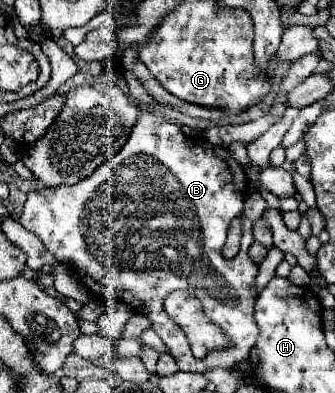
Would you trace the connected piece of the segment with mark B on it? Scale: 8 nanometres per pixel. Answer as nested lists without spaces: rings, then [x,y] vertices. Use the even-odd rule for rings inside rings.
[[[141,111],[141,119],[137,119],[137,123],[133,125],[133,131],[131,131],[127,143],[121,147],[121,151],[119,151],[117,155],[113,155],[113,159],[105,161],[101,167],[97,167],[97,171],[95,171],[93,175],[89,175],[87,179],[79,181],[77,185],[71,185],[71,187],[69,187],[69,185],[61,185],[61,187],[55,187],[55,189],[31,191],[31,193],[27,195],[25,205],[23,205],[23,213],[21,213],[21,217],[19,217],[19,223],[21,223],[27,231],[35,233],[35,235],[43,241],[45,249],[51,251],[57,261],[71,265],[71,267],[75,269],[75,273],[81,277],[81,281],[83,281],[83,285],[85,285],[87,289],[91,289],[95,283],[99,283],[99,285],[103,285],[105,289],[115,291],[117,295],[121,295],[119,299],[121,299],[123,303],[127,303],[135,313],[141,313],[141,315],[145,315],[145,317],[149,317],[151,323],[153,323],[155,333],[157,333],[157,335],[163,339],[163,343],[169,347],[169,353],[175,357],[175,361],[177,361],[177,365],[179,365],[181,371],[203,373],[203,371],[209,369],[209,367],[233,367],[235,363],[247,359],[251,347],[253,347],[255,341],[257,341],[257,331],[259,331],[259,329],[257,329],[257,323],[255,323],[255,317],[253,317],[253,303],[255,303],[257,293],[255,293],[253,285],[255,285],[255,275],[257,275],[257,269],[259,269],[259,267],[257,267],[257,265],[249,259],[249,255],[247,255],[247,251],[249,251],[249,247],[251,247],[251,243],[253,243],[253,223],[251,223],[249,219],[243,217],[243,237],[241,237],[241,249],[239,249],[239,253],[237,253],[233,259],[225,259],[223,253],[221,253],[221,249],[223,249],[223,245],[225,245],[225,239],[227,239],[227,229],[229,229],[231,219],[243,215],[243,201],[245,201],[247,189],[249,189],[247,175],[245,175],[243,167],[229,155],[227,148],[213,145],[213,143],[210,143],[207,139],[197,138],[194,140],[194,138],[185,137],[185,135],[181,133],[179,125],[169,123],[169,121],[157,117],[157,115],[149,113],[149,111]],[[173,291],[193,291],[193,295],[199,295],[201,307],[203,307],[203,311],[205,311],[205,317],[207,317],[213,325],[221,325],[221,327],[223,327],[225,335],[229,335],[229,339],[233,341],[233,347],[229,347],[229,351],[211,351],[211,353],[209,353],[205,359],[201,359],[201,361],[193,359],[193,353],[189,351],[189,343],[187,343],[187,339],[185,339],[185,331],[181,331],[181,327],[177,327],[177,323],[173,323],[173,321],[165,315],[165,309],[163,309],[165,297],[171,295]]]

